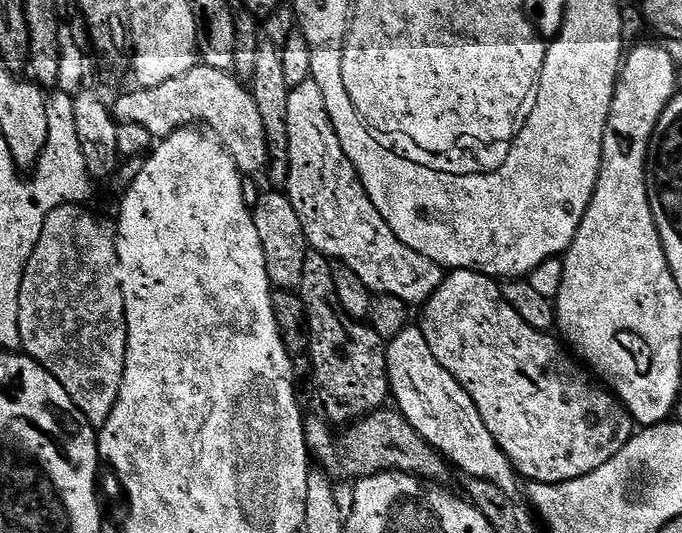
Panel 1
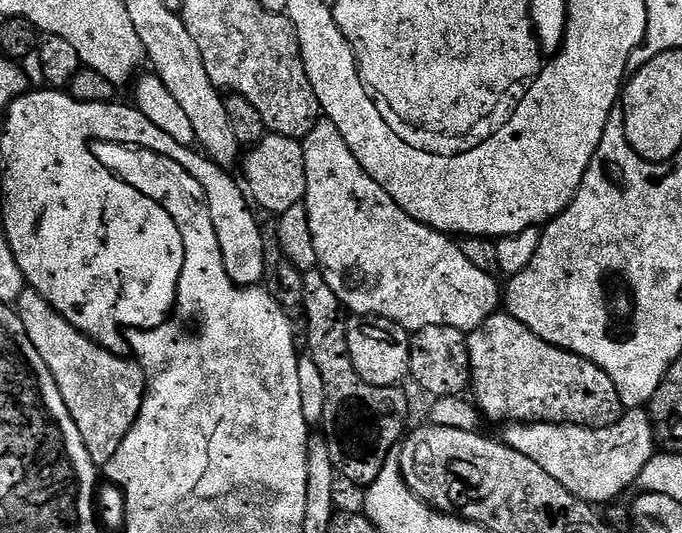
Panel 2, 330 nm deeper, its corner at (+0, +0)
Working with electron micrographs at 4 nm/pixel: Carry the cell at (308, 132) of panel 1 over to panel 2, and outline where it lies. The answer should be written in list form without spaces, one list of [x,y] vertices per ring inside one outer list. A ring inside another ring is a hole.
[[[317,120],[302,143],[306,158],[303,206],[310,218],[318,265],[331,277],[349,313],[387,316],[410,334],[426,326],[450,326],[467,334],[496,315],[502,304],[497,277],[473,266],[451,235],[410,218],[362,170],[334,122]]]

